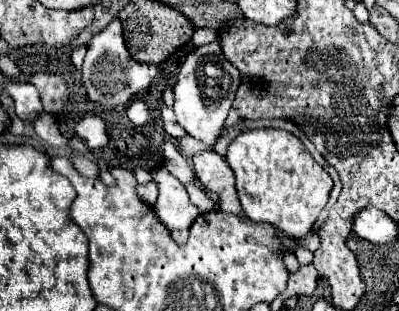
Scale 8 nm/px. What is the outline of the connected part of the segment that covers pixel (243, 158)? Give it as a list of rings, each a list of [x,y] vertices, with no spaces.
[[[253,129],[235,137],[227,151],[227,163],[235,173],[237,195],[247,217],[269,223],[289,237],[305,237],[333,189],[331,175],[311,157],[299,137],[281,129]]]

